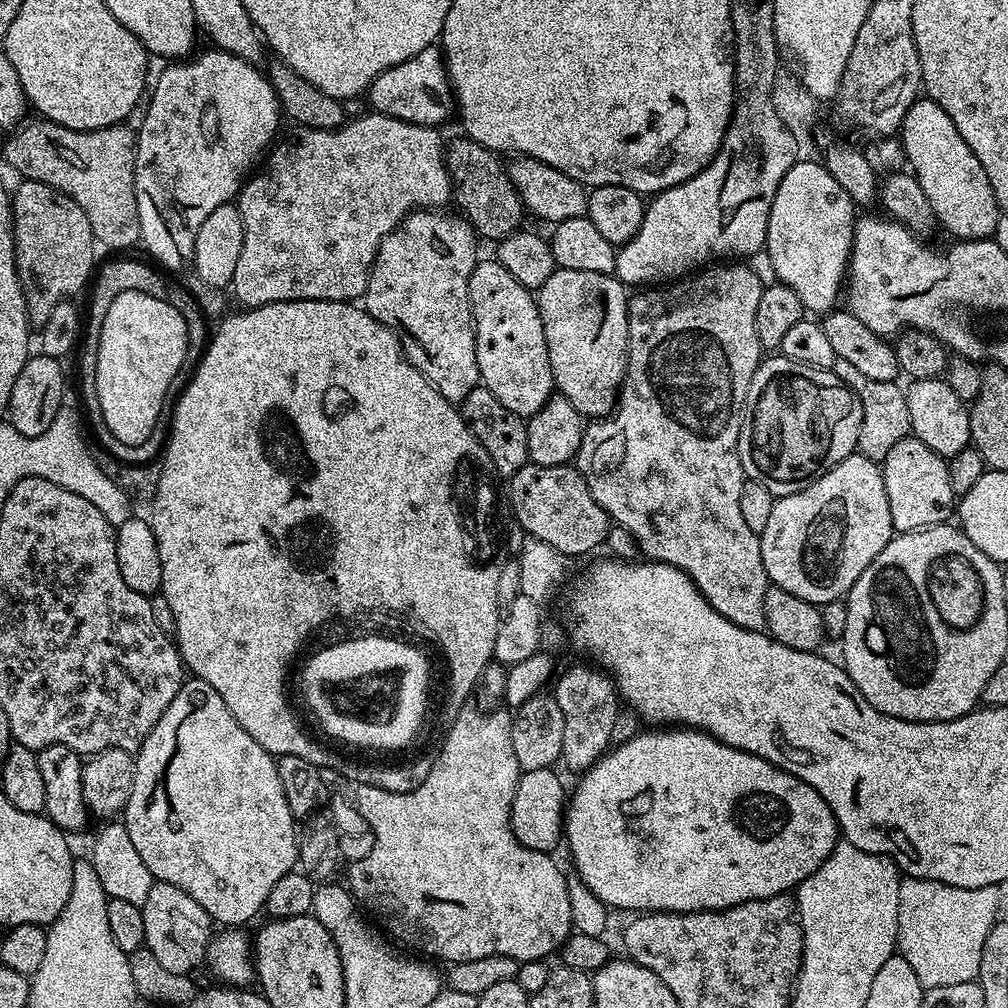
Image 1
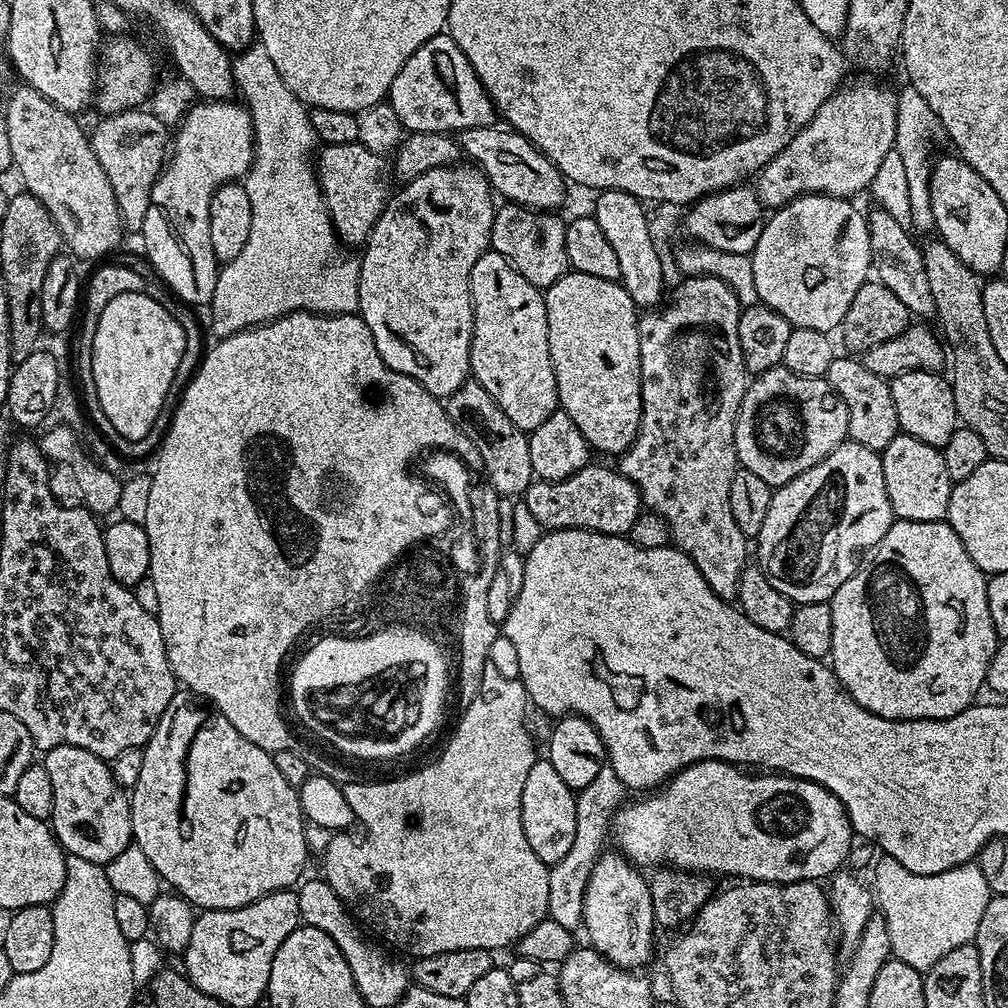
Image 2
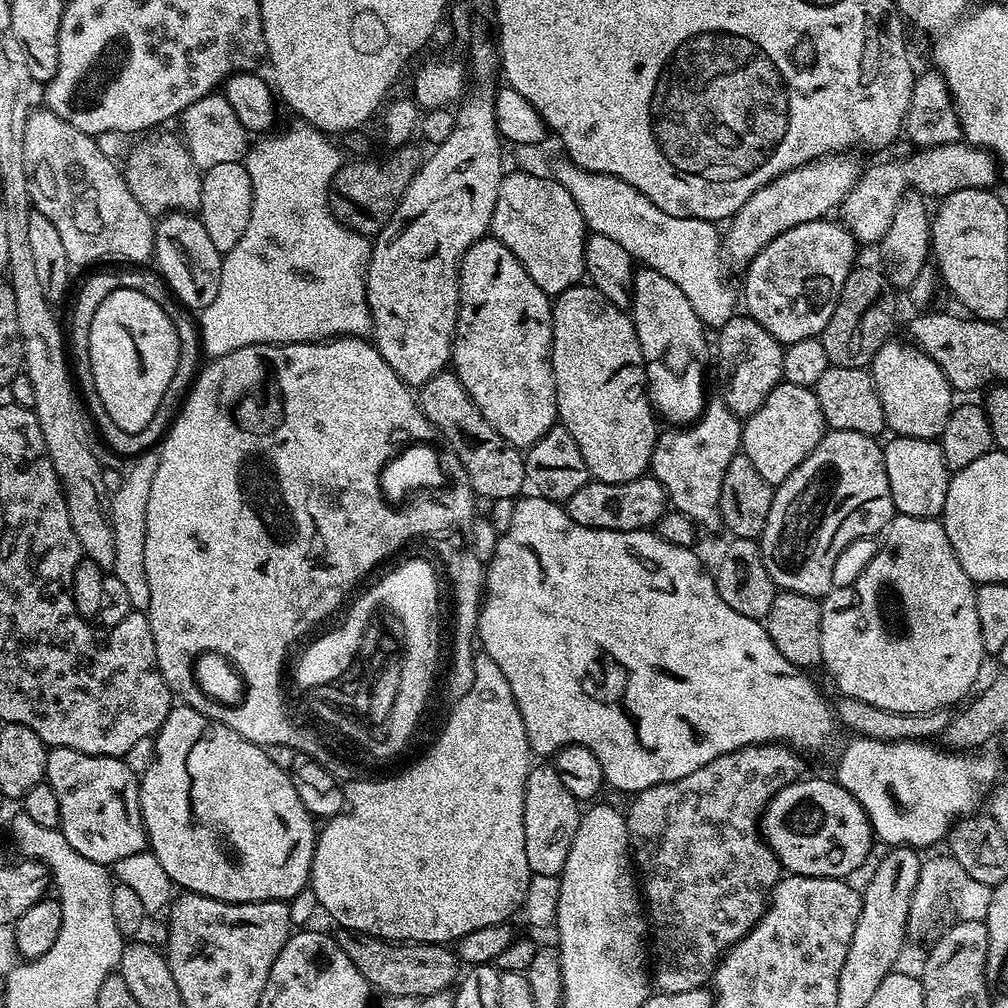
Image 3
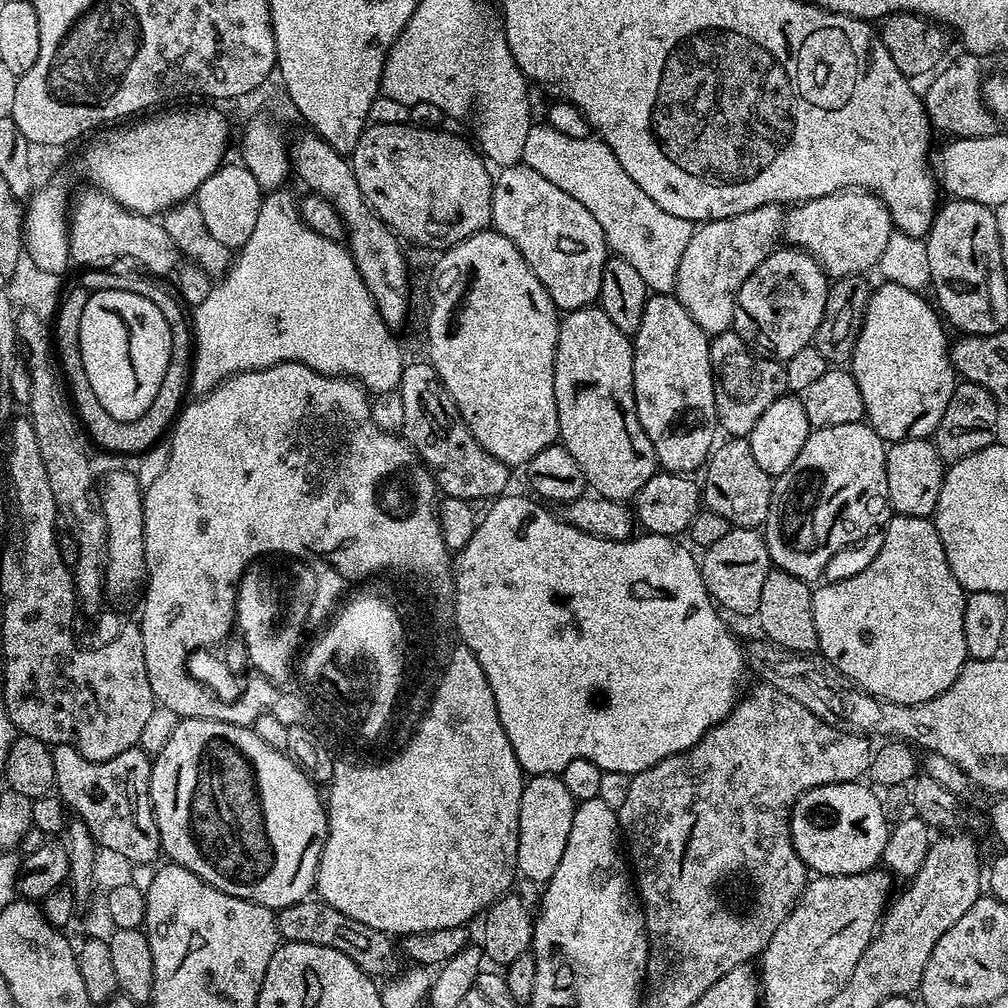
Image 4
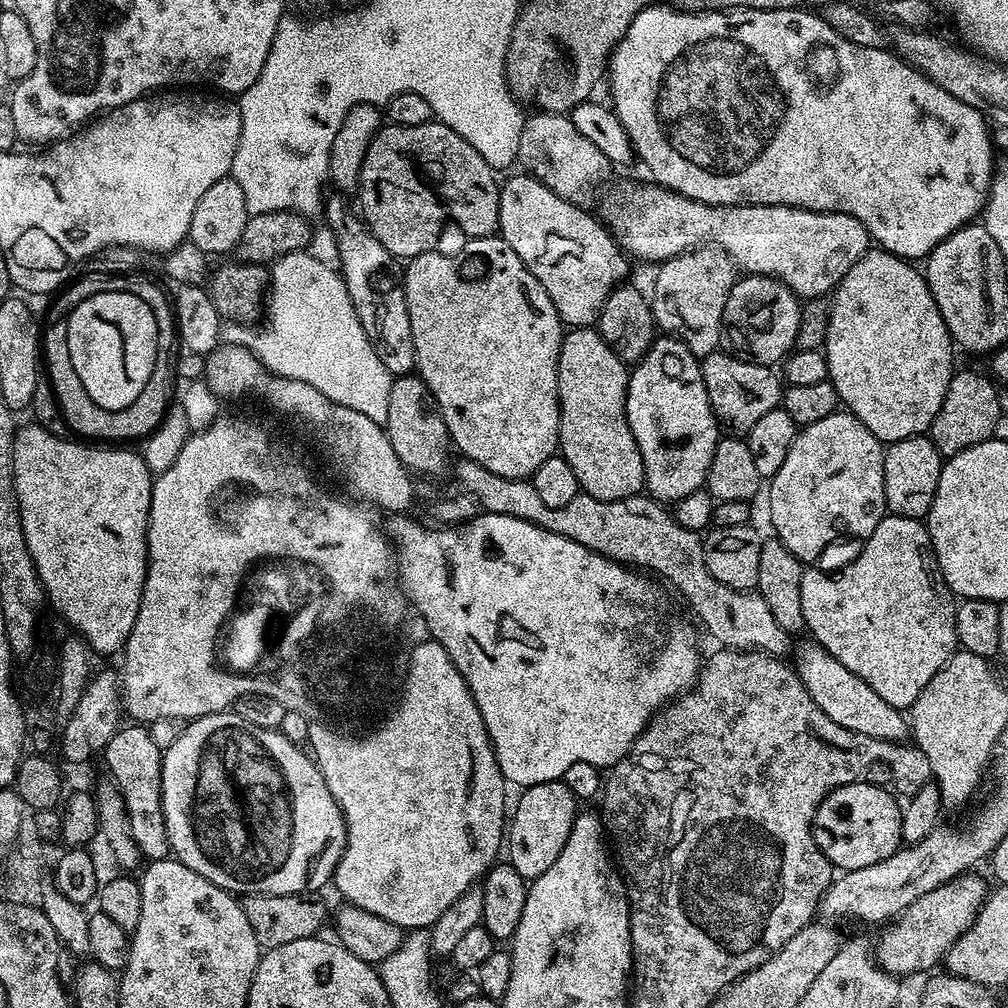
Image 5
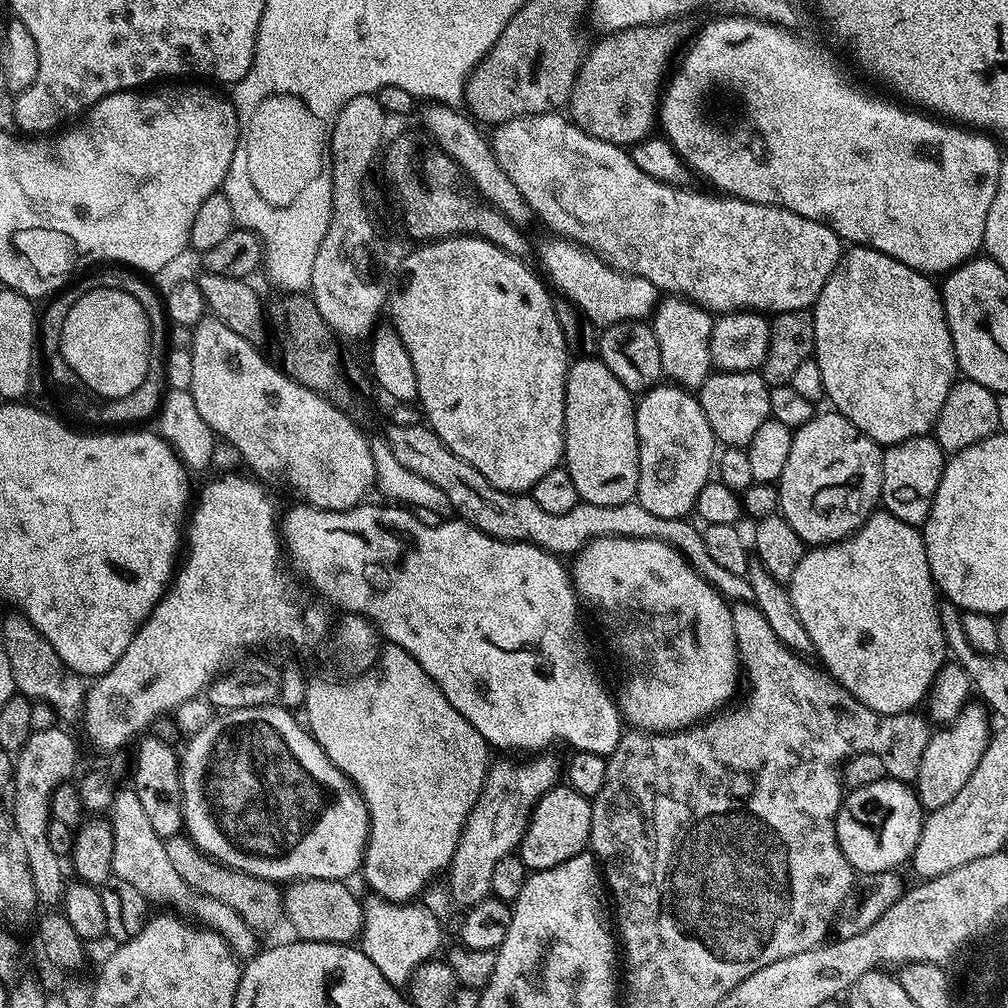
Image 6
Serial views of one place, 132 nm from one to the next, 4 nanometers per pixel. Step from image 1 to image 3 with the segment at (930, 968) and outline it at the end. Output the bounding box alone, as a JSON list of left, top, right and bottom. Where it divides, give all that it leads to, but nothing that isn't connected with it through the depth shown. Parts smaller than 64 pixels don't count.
[908,854,992,936]

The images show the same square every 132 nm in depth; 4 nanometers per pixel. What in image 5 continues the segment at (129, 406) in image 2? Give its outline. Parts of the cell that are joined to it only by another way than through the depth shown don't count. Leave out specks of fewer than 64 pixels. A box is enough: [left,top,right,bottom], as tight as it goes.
[66,292,158,410]

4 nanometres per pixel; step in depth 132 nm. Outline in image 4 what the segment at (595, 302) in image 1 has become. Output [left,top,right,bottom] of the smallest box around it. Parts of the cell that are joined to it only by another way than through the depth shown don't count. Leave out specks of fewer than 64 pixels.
[554,306,658,502]

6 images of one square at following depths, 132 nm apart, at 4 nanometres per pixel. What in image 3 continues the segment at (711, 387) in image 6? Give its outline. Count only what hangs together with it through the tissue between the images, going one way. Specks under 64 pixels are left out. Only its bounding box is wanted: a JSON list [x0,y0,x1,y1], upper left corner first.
[714,314,785,418]

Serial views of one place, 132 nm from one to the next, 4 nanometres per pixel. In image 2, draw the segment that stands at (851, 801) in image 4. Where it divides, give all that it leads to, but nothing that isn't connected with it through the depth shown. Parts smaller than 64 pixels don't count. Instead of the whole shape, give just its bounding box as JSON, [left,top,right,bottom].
[610,760,854,884]

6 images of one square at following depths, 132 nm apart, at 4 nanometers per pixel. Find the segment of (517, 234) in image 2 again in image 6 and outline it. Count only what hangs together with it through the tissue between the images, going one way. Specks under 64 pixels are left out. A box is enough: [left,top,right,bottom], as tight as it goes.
[538,234,662,326]

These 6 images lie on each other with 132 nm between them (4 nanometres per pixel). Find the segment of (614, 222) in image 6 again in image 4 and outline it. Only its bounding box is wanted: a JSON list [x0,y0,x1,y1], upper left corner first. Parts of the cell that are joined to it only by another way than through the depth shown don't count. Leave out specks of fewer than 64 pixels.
[782,188,894,278]

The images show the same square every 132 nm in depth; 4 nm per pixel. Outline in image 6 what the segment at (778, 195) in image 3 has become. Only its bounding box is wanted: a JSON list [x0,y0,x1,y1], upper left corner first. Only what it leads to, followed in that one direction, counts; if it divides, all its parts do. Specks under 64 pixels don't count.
[650,294,714,390]

